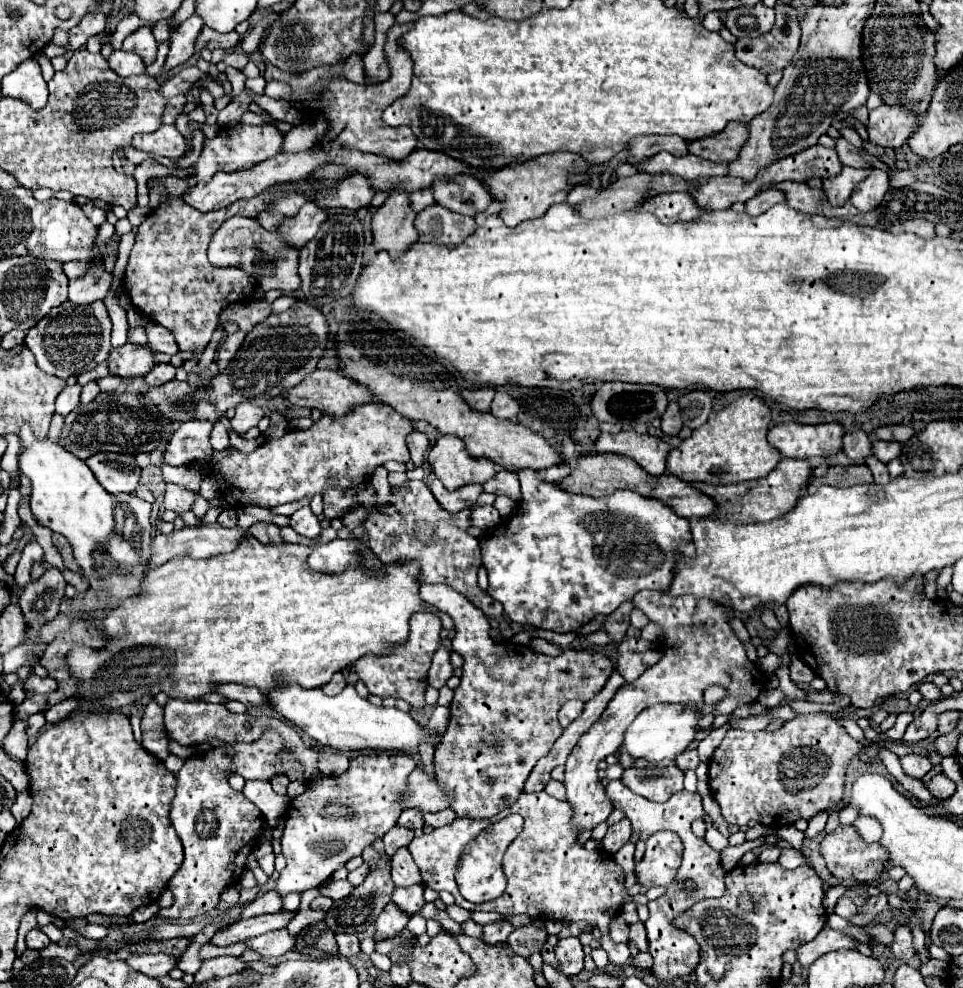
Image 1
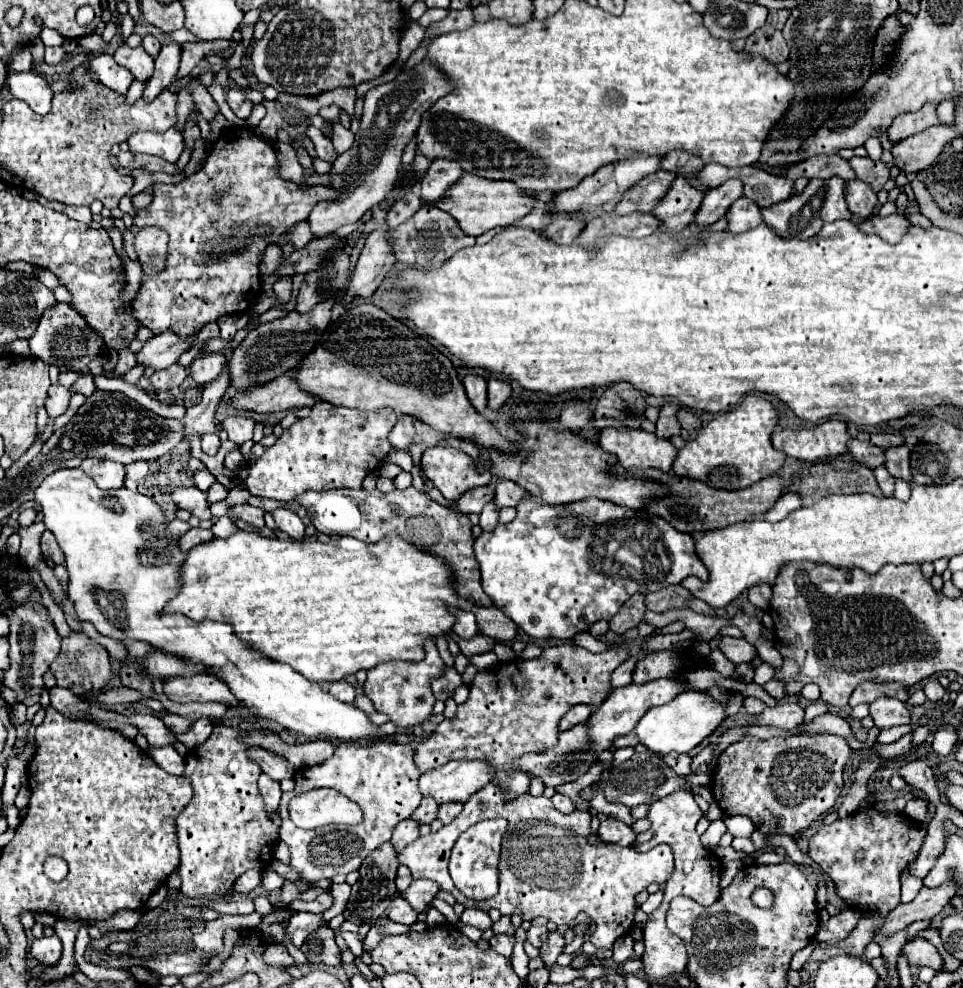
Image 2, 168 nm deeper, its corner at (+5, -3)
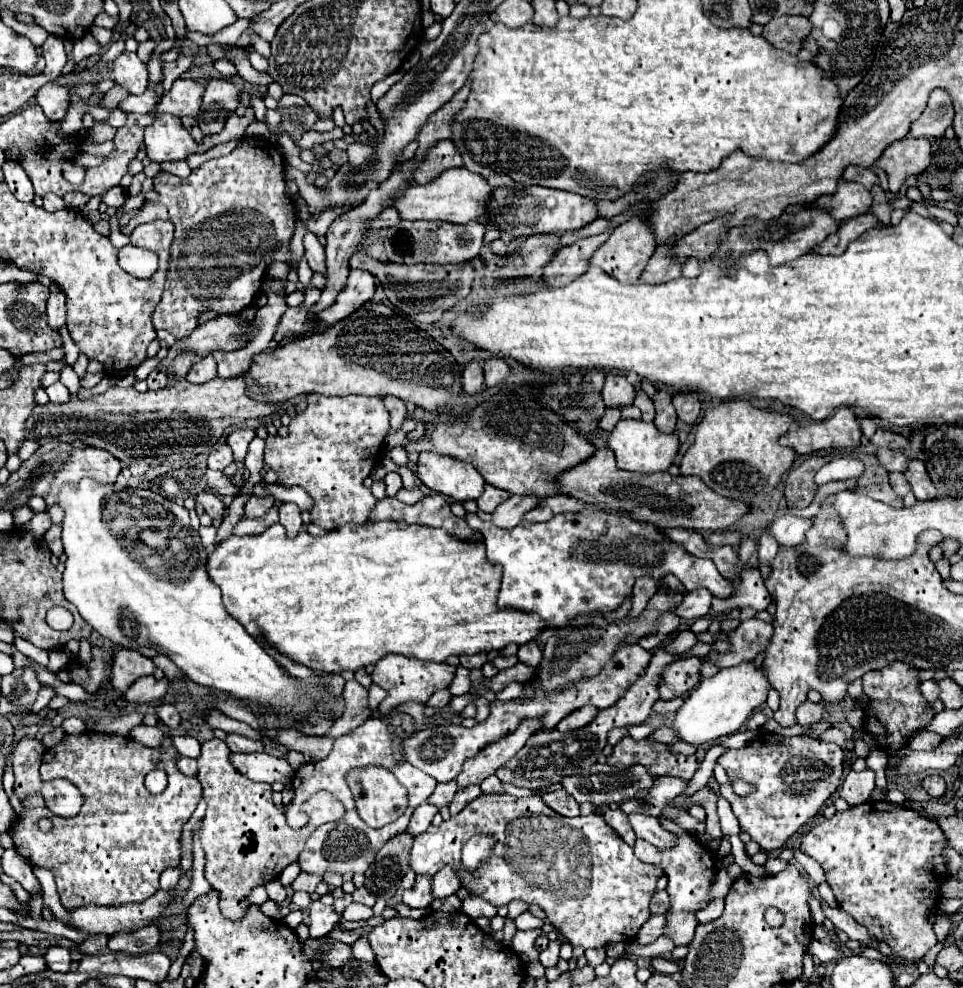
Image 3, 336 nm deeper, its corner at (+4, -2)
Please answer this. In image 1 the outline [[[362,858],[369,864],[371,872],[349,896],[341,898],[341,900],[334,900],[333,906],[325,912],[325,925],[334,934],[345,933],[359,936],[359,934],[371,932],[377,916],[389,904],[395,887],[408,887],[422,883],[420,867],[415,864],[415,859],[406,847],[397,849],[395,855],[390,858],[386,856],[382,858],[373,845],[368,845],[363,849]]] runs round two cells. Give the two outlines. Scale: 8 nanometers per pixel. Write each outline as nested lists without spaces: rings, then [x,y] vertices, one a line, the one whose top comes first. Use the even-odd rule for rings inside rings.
[[[368,845],[363,849],[362,858],[364,862],[369,864],[371,872],[349,896],[341,898],[341,900],[334,900],[333,906],[325,912],[325,925],[329,927],[334,934],[345,933],[359,936],[359,934],[371,932],[377,916],[379,916],[385,906],[389,904],[391,893],[396,887],[390,876],[390,859],[388,857],[385,856],[382,858],[374,849],[373,845]]]
[[[406,847],[397,849],[390,859],[390,876],[396,887],[408,887],[422,883],[420,867]]]

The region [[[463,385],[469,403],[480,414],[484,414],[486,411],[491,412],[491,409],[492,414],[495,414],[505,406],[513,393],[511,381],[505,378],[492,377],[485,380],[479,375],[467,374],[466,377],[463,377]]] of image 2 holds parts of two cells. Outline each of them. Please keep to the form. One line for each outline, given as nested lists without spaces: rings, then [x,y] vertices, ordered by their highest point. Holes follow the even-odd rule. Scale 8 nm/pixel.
[[[467,374],[463,377],[463,385],[469,403],[475,407],[480,414],[486,413],[487,408],[487,380],[475,374]]]
[[[490,378],[487,380],[487,408],[492,414],[495,414],[505,406],[507,400],[513,393],[511,381],[505,378]]]

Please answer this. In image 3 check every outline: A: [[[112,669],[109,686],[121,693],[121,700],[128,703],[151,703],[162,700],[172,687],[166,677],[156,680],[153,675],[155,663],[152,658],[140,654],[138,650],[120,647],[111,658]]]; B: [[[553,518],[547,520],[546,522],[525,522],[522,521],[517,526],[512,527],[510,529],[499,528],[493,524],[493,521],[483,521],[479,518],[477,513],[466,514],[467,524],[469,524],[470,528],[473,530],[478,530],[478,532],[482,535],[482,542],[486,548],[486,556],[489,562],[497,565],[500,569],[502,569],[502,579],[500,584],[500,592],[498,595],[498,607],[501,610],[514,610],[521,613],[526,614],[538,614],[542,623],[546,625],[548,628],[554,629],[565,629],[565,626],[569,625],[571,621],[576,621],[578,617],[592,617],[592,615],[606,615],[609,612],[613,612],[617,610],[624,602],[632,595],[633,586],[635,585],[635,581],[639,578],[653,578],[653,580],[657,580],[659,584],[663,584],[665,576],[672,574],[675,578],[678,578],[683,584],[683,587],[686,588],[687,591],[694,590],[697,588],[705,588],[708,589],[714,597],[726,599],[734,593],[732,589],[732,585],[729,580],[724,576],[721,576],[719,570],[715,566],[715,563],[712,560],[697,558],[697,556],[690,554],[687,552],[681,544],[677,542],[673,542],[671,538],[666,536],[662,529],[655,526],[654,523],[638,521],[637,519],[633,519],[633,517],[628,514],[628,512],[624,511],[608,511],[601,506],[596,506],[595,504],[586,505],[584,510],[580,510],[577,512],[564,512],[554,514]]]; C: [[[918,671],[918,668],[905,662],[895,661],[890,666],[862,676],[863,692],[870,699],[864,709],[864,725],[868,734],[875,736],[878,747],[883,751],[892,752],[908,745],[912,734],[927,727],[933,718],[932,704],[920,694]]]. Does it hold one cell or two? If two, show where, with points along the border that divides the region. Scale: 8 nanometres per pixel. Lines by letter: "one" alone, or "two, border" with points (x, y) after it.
A: two, border (151, 675), (139, 677), (121, 694)
B: one
C: one

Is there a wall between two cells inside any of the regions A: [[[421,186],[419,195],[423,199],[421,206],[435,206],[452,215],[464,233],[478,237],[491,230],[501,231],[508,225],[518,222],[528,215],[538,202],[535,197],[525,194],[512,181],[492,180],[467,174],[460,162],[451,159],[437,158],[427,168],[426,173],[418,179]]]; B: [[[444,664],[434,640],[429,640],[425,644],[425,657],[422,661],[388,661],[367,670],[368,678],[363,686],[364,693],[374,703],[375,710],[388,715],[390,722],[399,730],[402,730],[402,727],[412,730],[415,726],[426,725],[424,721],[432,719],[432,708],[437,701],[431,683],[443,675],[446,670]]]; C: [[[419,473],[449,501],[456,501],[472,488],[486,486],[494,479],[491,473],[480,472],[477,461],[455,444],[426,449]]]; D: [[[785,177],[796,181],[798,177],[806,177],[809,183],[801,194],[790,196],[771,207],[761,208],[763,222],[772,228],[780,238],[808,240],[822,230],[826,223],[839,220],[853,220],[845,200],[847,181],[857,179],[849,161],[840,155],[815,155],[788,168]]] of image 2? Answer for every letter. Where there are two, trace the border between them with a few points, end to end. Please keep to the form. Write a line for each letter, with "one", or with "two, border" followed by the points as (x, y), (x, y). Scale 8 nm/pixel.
A: two, border (464, 171), (458, 180), (446, 190), (440, 200), (423, 202)
B: one
C: one
D: two, border (810, 180), (813, 177), (825, 179), (834, 175), (846, 182)

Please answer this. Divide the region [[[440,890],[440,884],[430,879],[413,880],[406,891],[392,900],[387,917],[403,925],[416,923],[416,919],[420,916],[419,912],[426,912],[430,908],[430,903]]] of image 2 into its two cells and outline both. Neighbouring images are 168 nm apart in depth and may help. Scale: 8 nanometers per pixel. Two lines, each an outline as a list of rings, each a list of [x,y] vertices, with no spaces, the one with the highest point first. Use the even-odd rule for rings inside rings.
[[[416,879],[413,880],[406,891],[400,894],[408,900],[408,903],[410,903],[416,911],[426,912],[428,908],[430,908],[430,903],[436,898],[440,890],[440,884],[430,879]]]
[[[401,894],[392,900],[391,907],[389,907],[389,912],[387,913],[387,917],[391,919],[391,921],[408,926],[416,923],[416,919],[418,919],[419,916],[419,912],[416,911]]]

